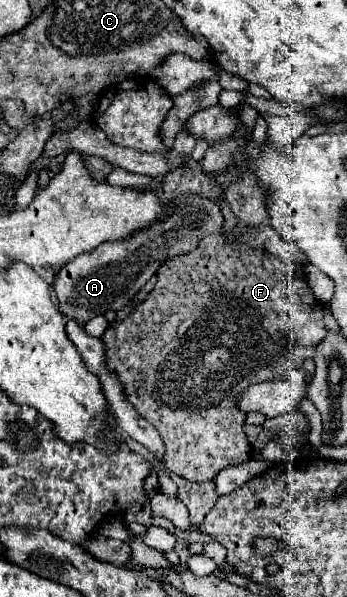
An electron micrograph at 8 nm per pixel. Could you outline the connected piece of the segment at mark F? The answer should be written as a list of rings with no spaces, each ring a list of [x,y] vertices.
[[[222,233],[206,235],[206,239],[202,239],[202,243],[198,243],[198,247],[194,251],[190,251],[186,255],[178,255],[178,257],[162,263],[162,267],[156,273],[156,279],[158,281],[156,281],[154,289],[150,291],[148,299],[142,305],[138,305],[122,323],[104,331],[102,343],[104,343],[104,353],[106,353],[106,367],[110,371],[114,371],[118,375],[118,379],[122,381],[124,395],[130,401],[130,405],[136,409],[136,413],[140,417],[144,417],[148,423],[152,423],[162,433],[162,439],[166,445],[166,455],[164,455],[166,469],[188,481],[202,483],[202,481],[214,479],[222,469],[246,463],[250,459],[252,447],[244,433],[244,417],[246,415],[242,415],[242,411],[236,409],[236,399],[246,387],[262,383],[262,381],[278,379],[286,371],[300,369],[306,359],[314,357],[318,343],[322,343],[322,339],[328,333],[326,323],[324,323],[324,303],[320,303],[314,297],[312,289],[308,287],[304,267],[288,265],[266,249],[252,249],[242,243],[226,243],[226,239],[222,239]]]

